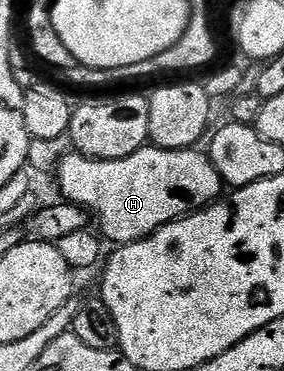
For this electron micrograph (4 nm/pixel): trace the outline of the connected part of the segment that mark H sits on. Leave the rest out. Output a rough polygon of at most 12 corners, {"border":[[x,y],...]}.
{"border":[[69,152],[60,197],[138,242],[222,197],[208,153]]}

